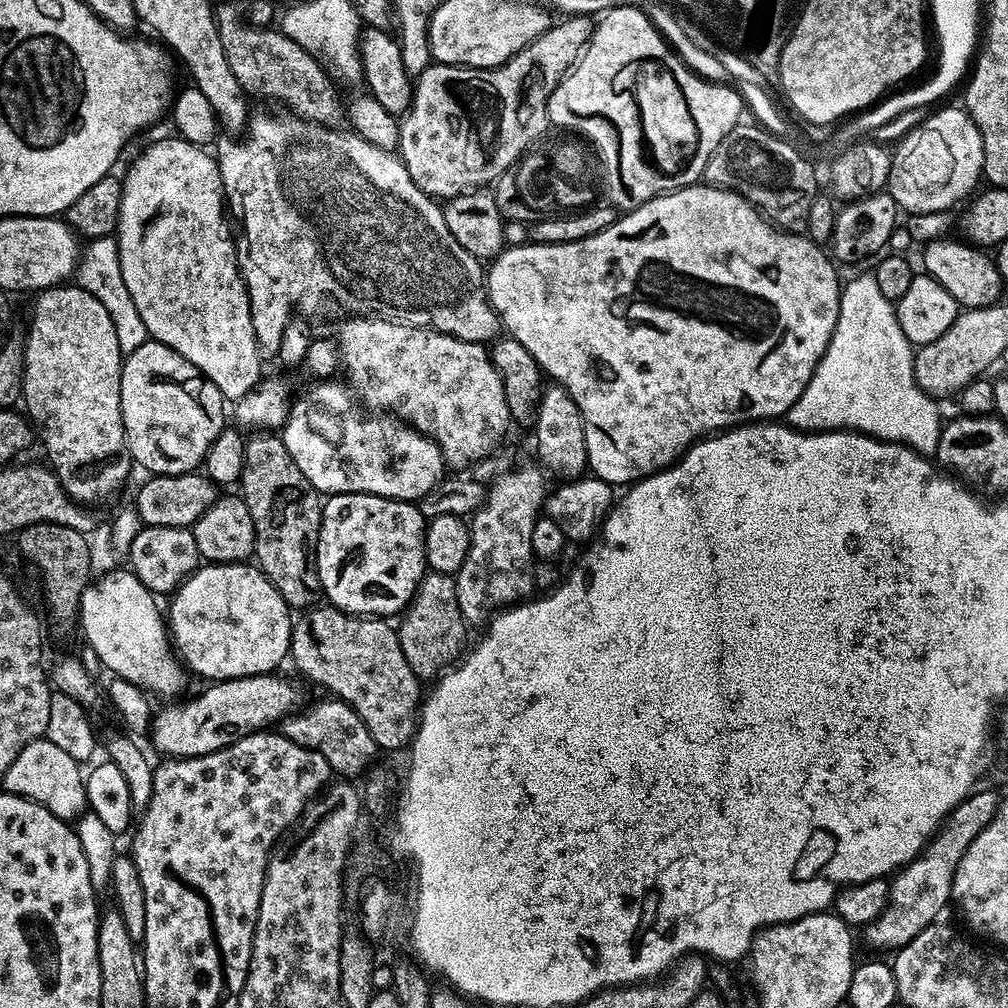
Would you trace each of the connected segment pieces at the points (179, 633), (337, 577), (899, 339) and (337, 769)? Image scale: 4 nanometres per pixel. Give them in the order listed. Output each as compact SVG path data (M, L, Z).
M205 563L184 579L171 600L166 623L175 651L185 669L205 676L205 681L266 676L275 673L289 655L293 613L255 563Z
M338 493L323 501L316 561L322 582L323 599L350 616L396 618L414 598L426 575L424 538L426 519L415 503L392 500L370 493Z
M875 275L856 276L843 285L840 294L840 313L834 334L798 402L786 413L786 423L800 432L862 432L876 440L907 444L921 456L935 457L942 427L940 408L931 394L915 378L913 344L902 334L896 317L896 306L878 288Z
M339 698L327 699L285 716L278 724L278 731L290 742L298 742L298 746L311 752L320 752L337 777L356 778L352 776L367 773L373 767L375 760L372 759L378 755L376 743L370 738L370 730L366 730L366 722L358 718L349 704Z

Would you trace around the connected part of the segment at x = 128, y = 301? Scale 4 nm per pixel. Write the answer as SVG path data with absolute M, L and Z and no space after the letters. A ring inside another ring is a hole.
M115 235L101 236L99 238L91 239L81 253L81 260L77 264L76 271L77 285L93 294L98 298L102 306L110 313L110 320L114 325L114 332L118 337L119 350L121 355L128 355L133 353L138 346L145 343L149 339L146 326L140 315L134 300L128 293L128 288L122 277L122 270L120 268L119 260L119 246L118 239Z

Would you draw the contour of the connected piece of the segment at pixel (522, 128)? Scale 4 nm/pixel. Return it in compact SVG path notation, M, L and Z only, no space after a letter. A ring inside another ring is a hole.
M565 15L560 19L538 38L534 38L530 46L497 68L460 68L456 64L432 62L419 75L408 111L399 117L398 155L412 181L427 196L447 202L455 196L463 196L465 192L495 185L504 171L525 155L535 145L532 143L550 128L548 100L561 80L568 75L572 65L580 59L594 27L591 15Z

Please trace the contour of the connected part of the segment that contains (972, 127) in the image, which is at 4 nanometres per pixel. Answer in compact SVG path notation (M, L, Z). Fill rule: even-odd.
M963 107L944 108L933 115L931 113L921 124L901 137L896 147L897 150L892 154L892 171L886 190L894 198L897 207L901 211L908 211L909 215L928 216L931 213L947 213L946 210L960 200L966 197L969 199L975 193L974 188L979 180L983 179L985 144L982 142L977 124Z

